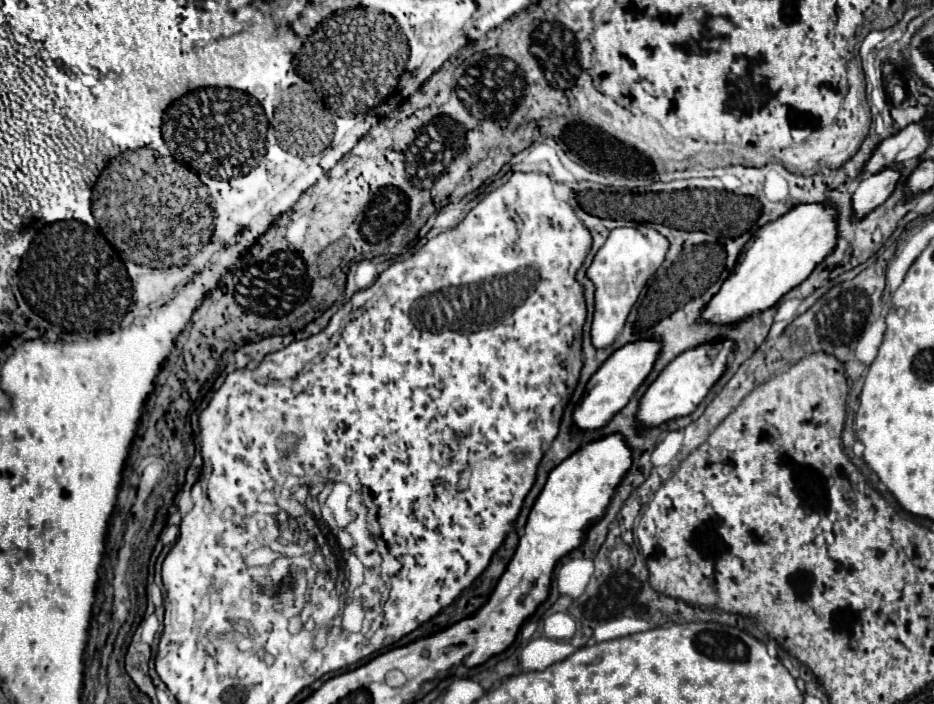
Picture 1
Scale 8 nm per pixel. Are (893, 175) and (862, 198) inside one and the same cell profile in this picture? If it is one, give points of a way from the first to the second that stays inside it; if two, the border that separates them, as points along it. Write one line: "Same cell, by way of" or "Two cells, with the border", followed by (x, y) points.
Same cell, by way of (876, 183)

